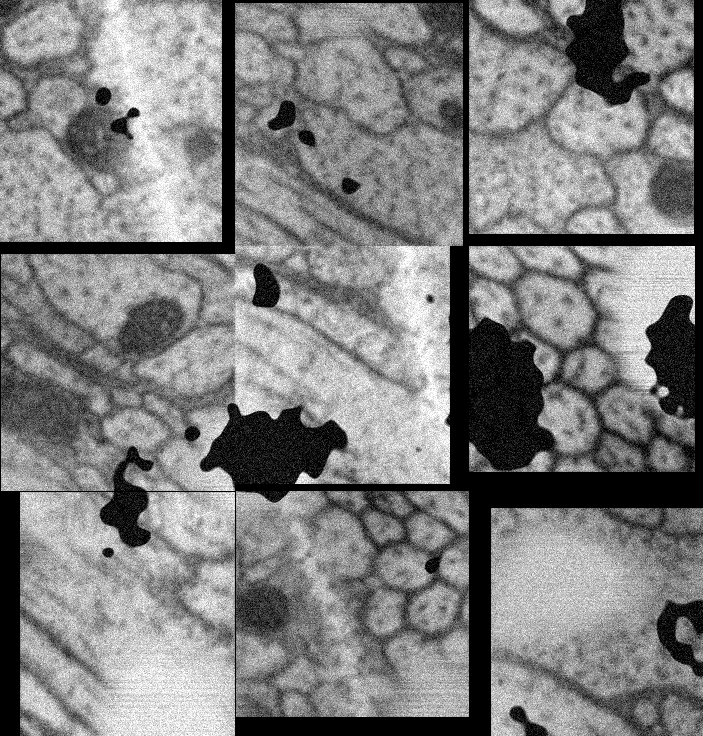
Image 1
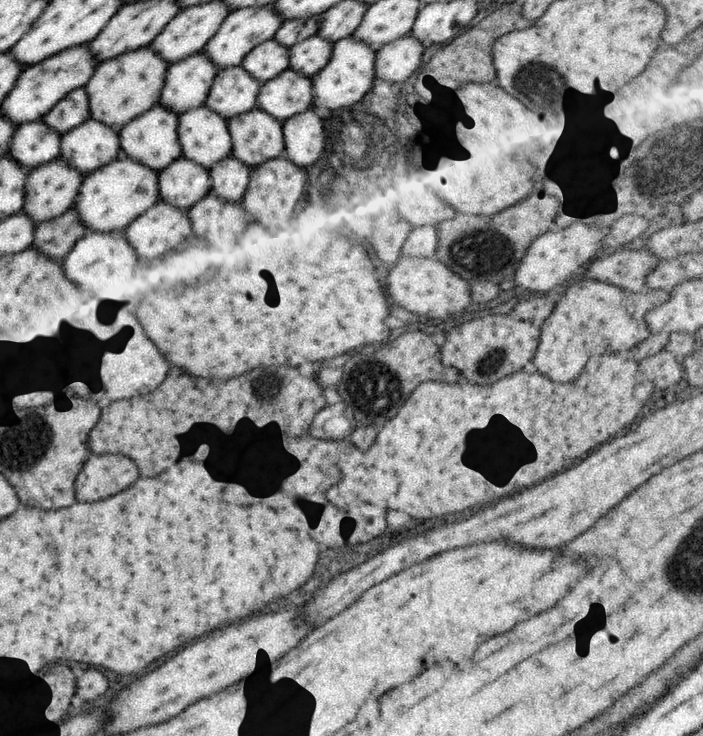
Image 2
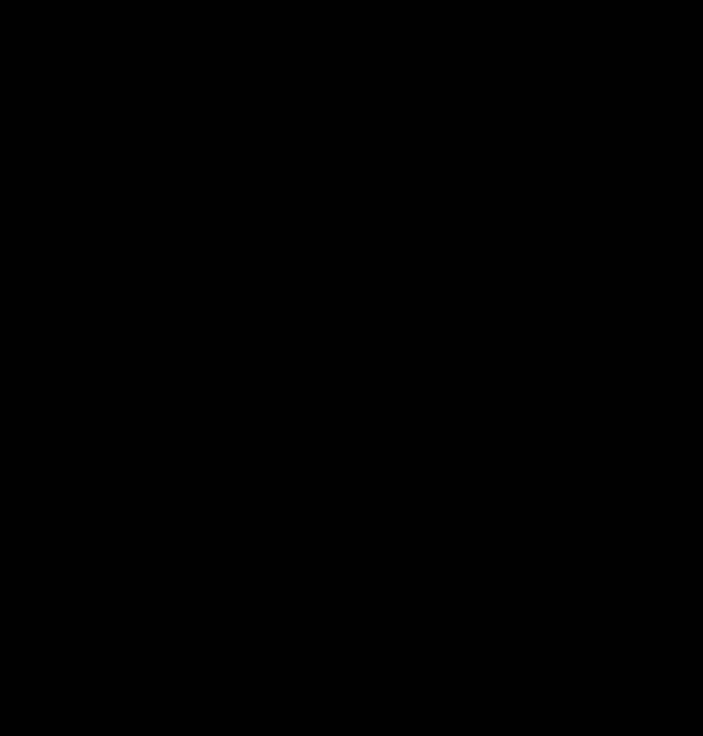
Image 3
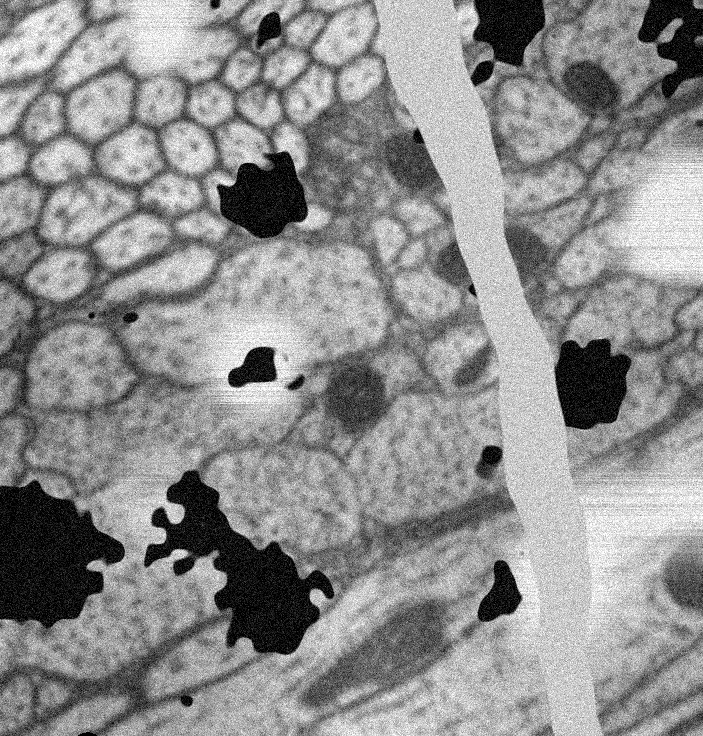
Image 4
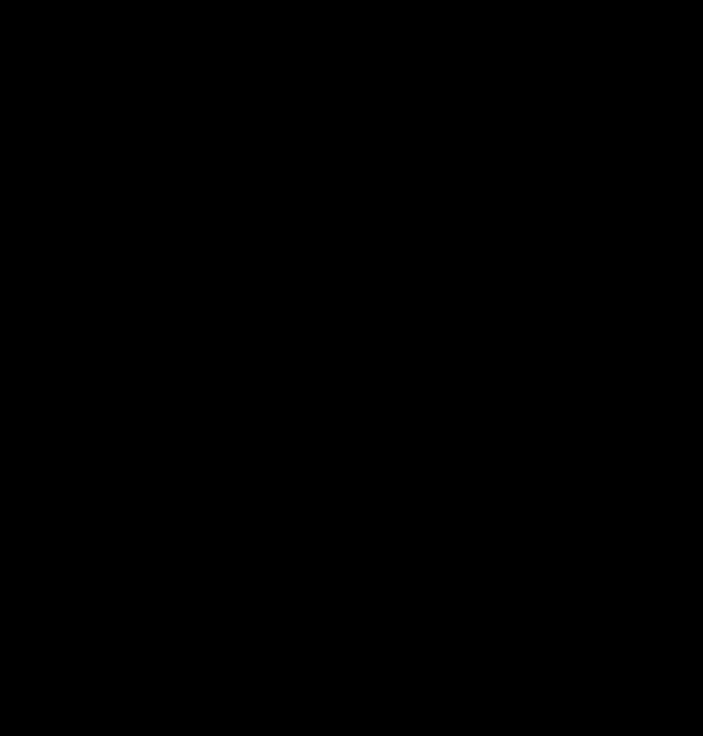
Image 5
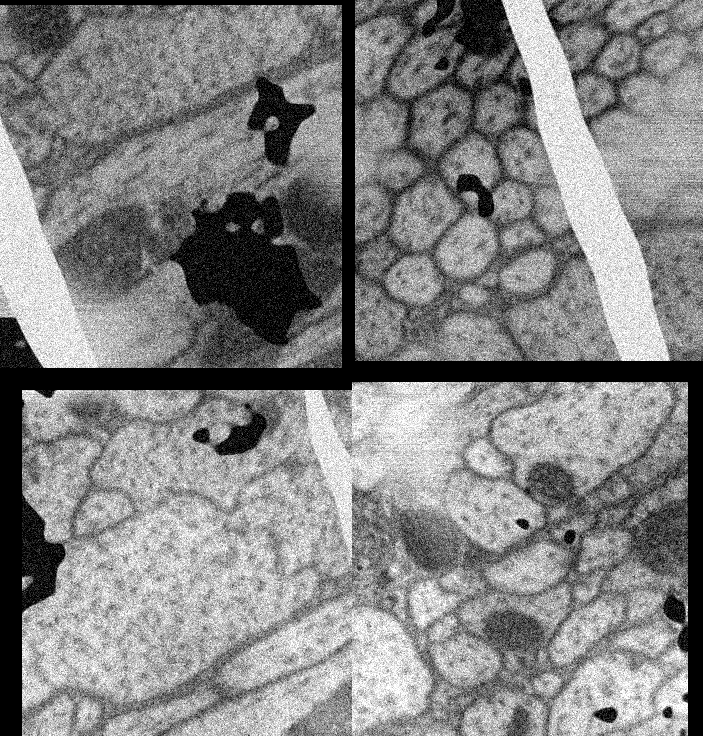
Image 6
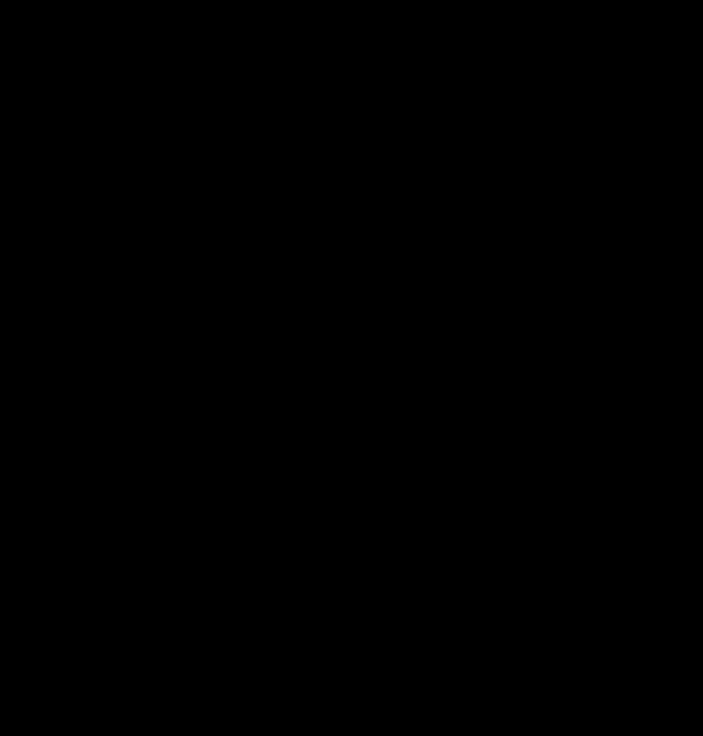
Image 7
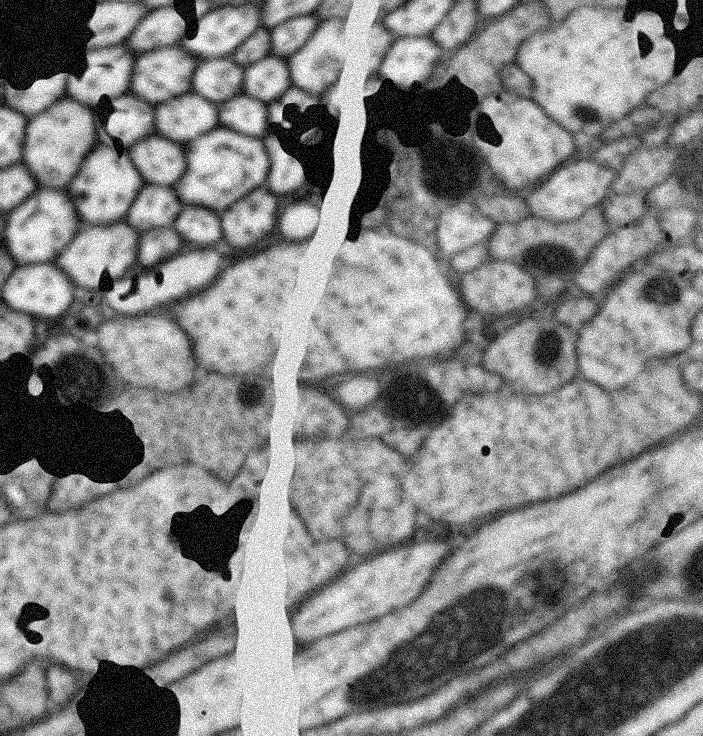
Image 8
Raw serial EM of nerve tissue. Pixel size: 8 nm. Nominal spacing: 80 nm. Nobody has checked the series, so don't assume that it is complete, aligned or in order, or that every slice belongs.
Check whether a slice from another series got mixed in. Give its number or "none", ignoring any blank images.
none

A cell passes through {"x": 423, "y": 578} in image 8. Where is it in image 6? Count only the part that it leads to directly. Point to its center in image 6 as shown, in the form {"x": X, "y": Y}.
{"x": 313, "y": 636}

